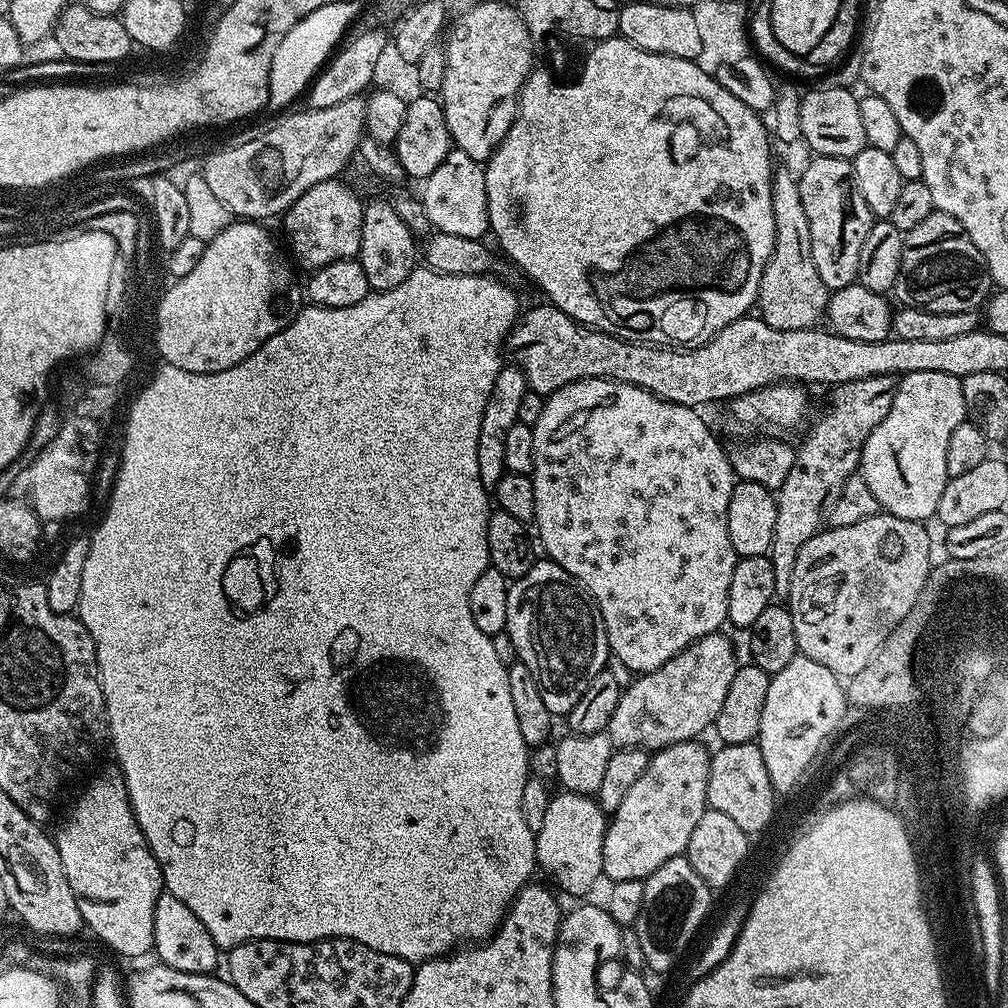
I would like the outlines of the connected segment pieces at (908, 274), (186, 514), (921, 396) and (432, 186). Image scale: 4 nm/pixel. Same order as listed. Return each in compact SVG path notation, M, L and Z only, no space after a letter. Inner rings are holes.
M933 210L914 230L904 233L902 266L894 296L905 308L931 312L970 312L979 309L993 291L992 275L974 242L950 214Z
M417 266L417 267L415 267L415 268L413 268L413 269L412 269L412 272L411 272L411 273L410 273L410 275L409 275L409 276L408 276L408 277L407 277L407 278L406 278L406 282L401 282L401 284L400 284L400 285L398 285L398 286L394 286L394 290L386 290L386 291L385 291L385 292L373 292L373 291L369 291L369 293L368 293L368 296L367 296L367 297L366 297L366 298L362 298L362 302L358 302L358 303L357 303L357 304L356 304L356 305L354 305L354 306L342 306L342 307L341 307L341 308L317 308L317 307L315 307L315 306L304 306L304 307L301 307L301 309L300 309L300 311L299 311L299 312L297 312L297 314L296 314L296 317L295 317L295 318L294 318L294 319L293 319L293 320L292 320L292 321L291 321L291 322L290 322L290 323L288 323L288 324L287 324L287 325L286 325L286 326L285 326L285 327L284 327L284 328L283 328L283 329L282 329L282 330L278 330L278 334L274 334L274 335L273 335L273 336L272 336L272 337L271 337L271 338L269 338L269 340L267 340L267 341L266 341L266 342L262 342L262 346L258 346L258 350L254 350L254 354L250 354L250 358L246 358L246 359L245 359L245 360L243 360L243 361L242 361L242 362L238 362L238 366L230 366L230 370L218 370L218 371L217 371L217 372L191 372L191 371L190 371L190 370L182 370L182 369L181 369L181 368L179 368L179 367L178 367L178 366L174 366L174 365L173 365L173 364L164 364L164 365L163 365L163 366L160 366L160 369L158 369L158 370L157 370L157 372L156 372L156 373L154 373L154 374L153 374L153 376L152 376L152 381L150 381L150 382L149 382L149 384L148 384L148 385L146 385L146 383L145 383L145 384L144 384L144 385L143 385L143 387L141 387L141 388L140 388L140 389L139 389L139 392L138 392L138 393L137 393L137 395L136 395L136 401L135 401L135 402L134 402L134 410L133 410L133 411L131 411L131 412L130 412L130 413L129 413L129 414L128 414L128 415L127 415L127 416L126 416L126 422L128 422L128 425L126 425L126 426L125 426L125 428L124 428L124 453L122 453L122 454L121 454L121 456L120 456L120 473L118 473L118 474L117 474L117 476L116 476L116 485L114 485L114 486L113 486L113 488L112 488L112 497L110 497L110 498L109 498L109 500L108 500L108 509L106 509L106 510L105 510L105 512L104 512L104 517L102 517L102 518L101 518L101 520L100 520L100 525L98 525L98 526L97 526L97 528L96 528L96 533L94 533L94 534L93 534L93 533L91 533L91 536L90 536L90 539L89 539L89 542L88 542L88 557L87 557L87 558L86 558L86 566L85 566L85 567L84 567L84 569L83 569L83 570L82 570L82 594L81 594L81 595L80 595L80 606L79 606L79 609L78 609L78 619L80 619L80 621L82 621L82 623L84 623L84 625L85 625L85 626L86 626L86 630L90 630L90 638L94 638L94 646L95 646L95 647L96 647L96 665L97 665L97 666L98 666L98 670L99 670L99 671L100 671L100 685L101 685L101 686L102 686L102 694L103 694L103 695L104 695L104 713L106 713L106 715L107 715L107 716L108 716L108 735L109 735L109 737L110 737L110 748L111 748L111 744L112 744L112 748L113 748L113 750L114 750L114 751L116 751L116 760L117 760L117 761L116 761L116 760L115 760L115 763L116 763L116 764L117 764L117 765L118 765L118 767L119 767L119 769L120 769L120 771L121 771L121 772L123 772L123 774L124 774L124 781L125 781L125 782L126 782L126 790L127 790L127 791L128 791L128 797L129 797L129 798L130 798L130 802L131 802L131 803L132 803L132 809L133 809L133 810L134 810L134 818L135 818L135 819L136 819L136 821L137 821L137 822L138 822L138 826L139 826L139 827L140 827L140 829L141 829L141 830L142 830L142 834L143 834L143 835L144 835L144 837L145 837L145 838L146 838L146 842L147 842L147 843L148 843L148 845L149 845L149 846L150 846L150 850L151 850L151 851L152 851L152 853L153 853L153 854L154 854L154 858L155 858L155 859L156 859L156 861L157 861L157 862L158 862L158 866L159 866L159 867L160 867L160 869L161 869L161 870L162 870L162 878L163 878L163 879L164 879L164 887L165 887L165 889L166 889L166 890L167 890L167 892L169 892L169 893L170 893L170 894L174 894L174 898L178 898L178 902L186 902L186 906L190 906L190 910L191 910L191 911L192 911L192 912L193 912L193 913L194 913L194 915L195 915L195 916L196 916L196 917L198 917L198 922L202 922L202 926L206 926L206 930L210 930L210 938L214 938L214 942L215 942L215 943L216 943L216 947L217 947L217 948L219 948L219 949L221 949L221 950L227 950L227 949L230 949L230 948L233 948L233 947L234 947L234 946L238 946L238 945L239 945L239 944L241 944L241 943L242 943L242 942L246 942L246 941L247 941L247 940L285 940L285 941L286 941L286 942L298 942L298 943L299 943L299 944L313 944L313 942L314 942L314 941L316 941L316 940L330 940L330 939L333 939L333 938L335 938L335 939L337 939L337 940L352 940L352 941L354 941L354 943L356 943L356 944L361 944L361 945L362 945L362 946L370 946L370 950L378 950L378 951L379 951L379 952L381 952L381 953L382 953L382 954L394 954L394 955L395 955L395 956L397 956L397 957L398 957L398 958L402 958L402 959L403 959L403 960L404 960L404 961L405 961L405 962L407 962L407 963L408 963L408 964L411 964L411 965L413 965L413 966L419 966L419 965L421 965L421 964L423 964L423 963L424 963L424 961L425 961L425 960L432 960L432 959L434 959L434 957L435 957L435 956L446 956L446 955L448 955L448 953L449 953L449 952L451 952L451 951L453 951L453 950L456 950L456 949L459 949L459 948L460 948L460 947L461 947L461 946L464 946L464 945L467 945L467 944L468 944L468 943L469 943L469 942L483 942L483 941L485 941L485 940L487 940L487 939L489 939L489 937L491 937L491 935L492 935L492 933L493 933L493 932L495 932L495 931L496 931L496 929L497 929L497 928L499 928L499 927L500 927L500 924L501 924L501 923L502 923L502 921L504 921L504 916L505 916L505 914L507 914L507 912L508 912L508 909L509 909L509 908L511 908L511 907L512 907L512 902L513 902L513 900L515 900L515 898L516 898L516 896L517 896L517 895L518 895L518 893L519 893L519 892L520 892L520 891L521 891L521 890L523 890L523 889L524 889L524 888L525 888L525 887L526 887L526 886L527 886L527 885L528 885L528 883L529 883L529 882L530 882L530 881L531 881L531 880L532 880L532 879L533 879L533 877L535 877L535 876L532 876L532 875L534 875L534 874L535 874L535 873L536 873L536 874L537 874L537 872L538 872L538 867L537 867L537 862L536 862L536 854L535 854L535 842L536 842L536 833L535 833L535 832L532 832L532 831L531 831L531 830L530 830L530 826L526 826L526 818L522 818L522 786L526 786L526 782L527 782L527 781L528 781L528 780L529 780L529 778L530 778L530 773L529 773L529 753L530 753L530 749L529 749L529 747L528 747L528 744L527 744L527 743L526 743L526 741L525 741L525 740L524 740L524 739L523 739L523 738L522 738L522 730L518 730L518 718L517 718L517 716L516 716L516 715L515 715L515 714L514 714L514 701L512 701L512 700L511 700L511 698L510 698L510 682L509 682L509 681L508 681L508 669L507 669L507 667L506 667L506 665L504 665L504 663L503 663L503 662L502 662L502 661L501 661L501 659L499 659L499 658L498 658L498 657L497 657L497 652L495 652L495 651L494 651L494 647L493 647L493 643L492 643L492 641L491 641L491 640L492 640L492 637L491 637L491 636L487 636L487 635L486 635L486 634L482 634L482 630L478 630L478 626L477 626L477 625L476 625L476 624L475 624L475 622L474 622L474 617L473 617L473 616L472 616L472 615L471 615L471 614L470 614L470 590L474 590L474 582L478 582L478 574L482 574L482 573L483 573L483 572L484 572L484 571L486 571L486 569L487 569L487 568L489 568L489 567L490 567L490 561L489 561L489 558L488 558L488 539L487 539L487 538L486 538L486 530L487 530L487 529L488 529L488 517L489 517L489 515L490 515L490 492L489 492L489 489L486 489L486 488L484 488L484 487L483 487L483 486L482 486L482 478L478 478L478 430L479 430L479 429L480 429L480 427L482 427L482 410L486 410L486 401L487 401L487 400L489 400L489 399L490 399L490 390L494 390L494 378L498 378L498 374L499 374L499 373L500 373L500 370L501 370L501 367L502 367L502 359L501 359L501 360L500 360L500 351L502 351L502 350L503 350L503 351L505 351L505 348L506 348L506 341L507 341L507 338L508 338L508 331L510 331L510 329L511 329L511 328L513 328L513 326L514 326L514 325L516 325L516 321L517 321L517 319L518 319L518 317L519 317L519 316L520 316L520 315L521 315L521 312L522 312L522 307L521 307L521 308L520 308L520 304L519 304L519 302L518 302L518 301L516 301L516 296L515 296L515 294L514 294L514 293L512 293L512 292L511 292L511 290L510 290L510 289L508 289L508 288L507 288L507 286L506 286L506 285L504 285L504 284L503 284L503 282L502 282L502 281L500 281L500 280L495 280L495 278L494 278L494 277L495 277L495 275L492 275L492 274L485 274L485 275L483 275L483 276L459 276L459 275L458 275L458 274L442 274L442 273L441 273L441 272L435 272L435 271L434 271L434 270L433 270L433 269L432 269L432 268L429 268L429 267L427 267L427 266Z
M919 372L897 383L890 414L866 438L858 469L859 476L866 478L866 486L870 486L887 515L921 522L935 517L942 490L946 490L950 479L946 470L946 446L952 431L965 418L961 377Z
M459 150L450 151L442 166L438 166L438 170L434 170L434 174L422 182L422 188L424 193L419 193L418 199L424 205L426 218L435 231L475 240L489 235L486 178L481 161L470 158L470 154Z

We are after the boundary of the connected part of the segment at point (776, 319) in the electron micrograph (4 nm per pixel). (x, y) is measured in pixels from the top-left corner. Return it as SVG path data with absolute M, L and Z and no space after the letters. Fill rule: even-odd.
M777 171L772 178L772 205L774 206L774 248L766 262L766 270L762 270L762 282L756 295L758 315L766 322L766 326L774 326L774 330L802 330L815 328L825 319L828 311L830 289L818 278L818 266L814 266L812 247L810 246L810 222L806 222L806 210L802 210L802 194L800 181L795 175Z

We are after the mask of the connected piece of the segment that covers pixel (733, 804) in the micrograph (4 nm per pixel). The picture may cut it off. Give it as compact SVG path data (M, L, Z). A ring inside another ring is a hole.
M759 743L725 744L717 749L711 753L708 762L708 808L728 815L743 832L768 832L777 807L771 803L769 775Z

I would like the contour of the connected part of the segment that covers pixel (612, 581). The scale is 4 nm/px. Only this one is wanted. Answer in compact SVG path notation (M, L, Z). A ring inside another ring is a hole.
M586 378L562 386L562 390L547 397L538 422L532 425L534 466L530 475L534 482L534 532L536 528L540 535L540 544L544 547L543 555L562 566L562 570L569 572L591 594L604 619L611 655L615 659L617 656L632 674L658 670L663 663L706 634L721 631L728 618L730 577L734 574L738 559L730 542L728 511L730 494L738 483L738 477L732 471L725 445L720 445L719 438L708 429L707 422L698 413L696 408L663 400L650 394L645 388L621 380Z

